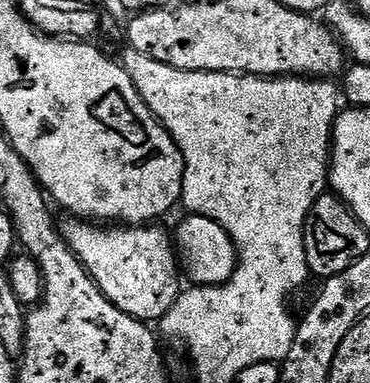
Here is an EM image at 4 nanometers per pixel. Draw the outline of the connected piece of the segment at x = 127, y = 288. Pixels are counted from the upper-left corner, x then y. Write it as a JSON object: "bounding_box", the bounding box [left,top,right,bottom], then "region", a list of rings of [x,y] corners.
{"bounding_box":[61,217,184,321],"region":[[[77,217],[61,220],[62,240],[72,249],[72,253],[82,262],[84,269],[94,278],[96,285],[124,313],[133,319],[160,321],[176,305],[179,295],[184,290],[184,279],[180,274],[179,260],[172,242],[171,232],[162,225],[99,225]]]}

